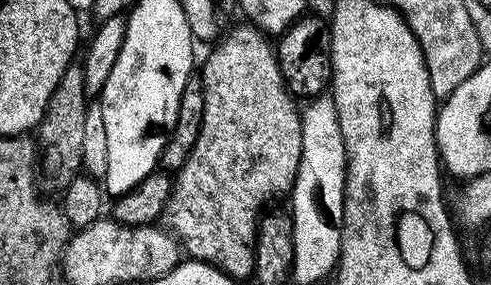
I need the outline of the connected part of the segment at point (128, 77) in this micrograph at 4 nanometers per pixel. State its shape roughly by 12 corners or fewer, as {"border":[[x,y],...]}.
{"border":[[126,24],[100,97],[117,198],[159,167],[188,24]]}

